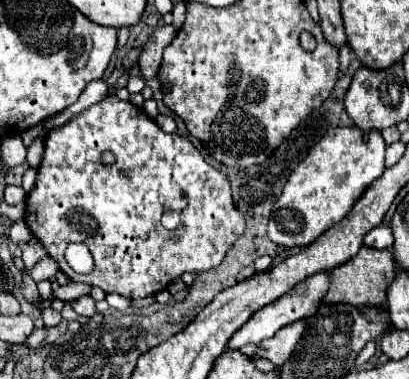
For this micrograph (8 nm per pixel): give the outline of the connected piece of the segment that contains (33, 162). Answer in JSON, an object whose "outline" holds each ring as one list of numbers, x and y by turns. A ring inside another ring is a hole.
{"outline":[[36,138,30,146,28,146,28,156,26,156,26,162,30,168,38,168,40,162,42,162,42,152,44,152,44,146,42,146,42,138]]}

